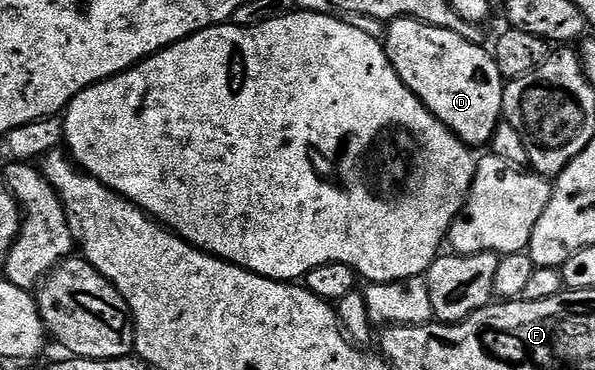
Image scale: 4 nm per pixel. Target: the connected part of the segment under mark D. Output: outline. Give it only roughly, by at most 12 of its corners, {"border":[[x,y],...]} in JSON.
{"border":[[414,18],[385,47],[409,91],[490,145],[505,81],[490,51]]}

